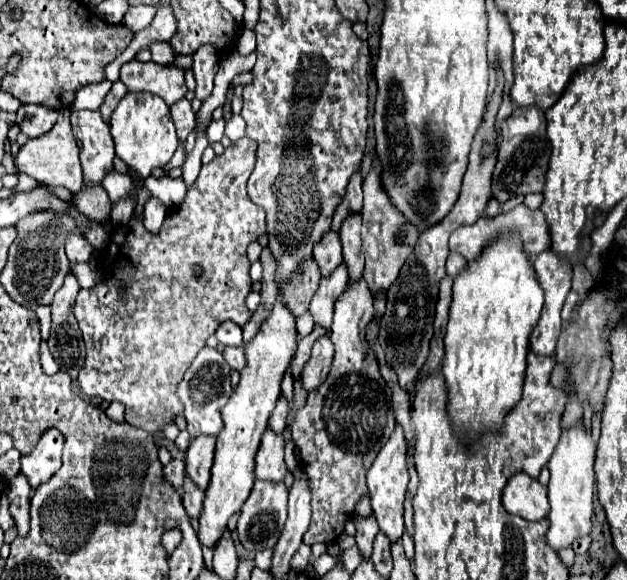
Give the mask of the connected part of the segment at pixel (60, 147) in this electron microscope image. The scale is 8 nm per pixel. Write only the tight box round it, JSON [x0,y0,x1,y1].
[16,111,82,195]

